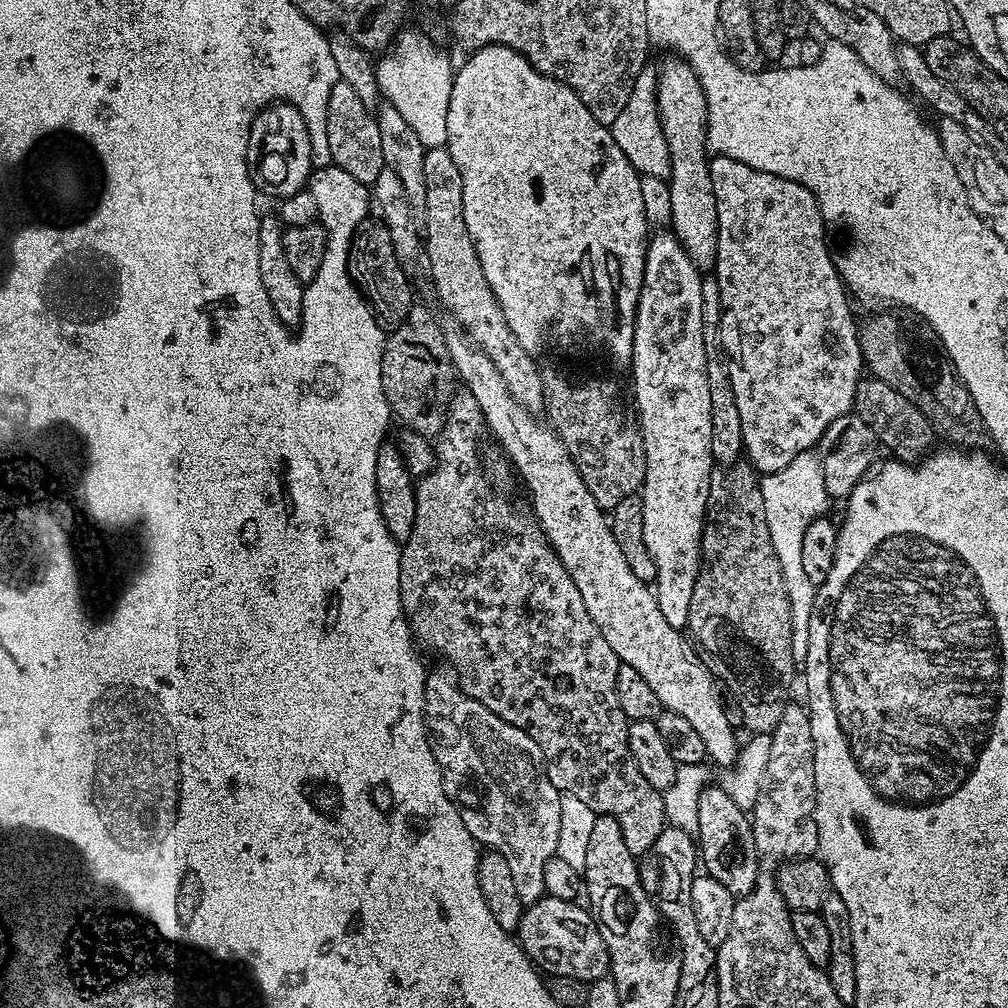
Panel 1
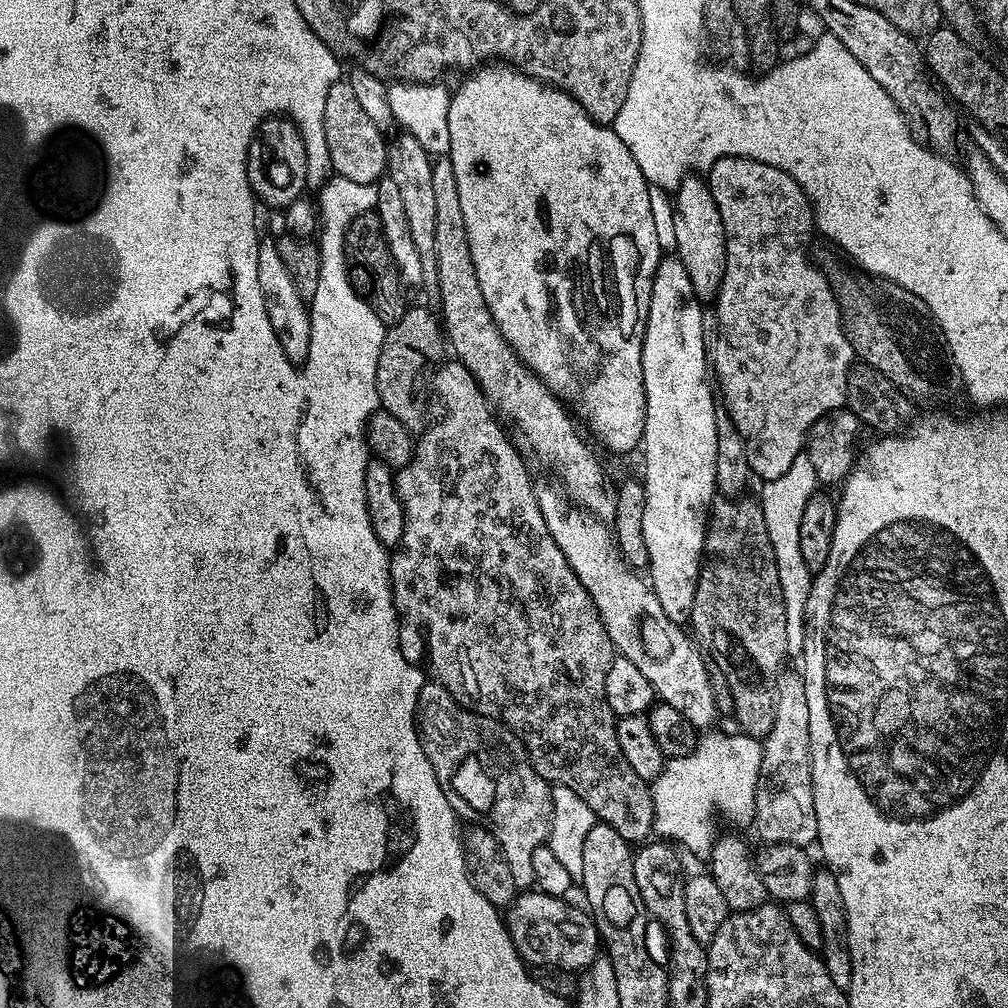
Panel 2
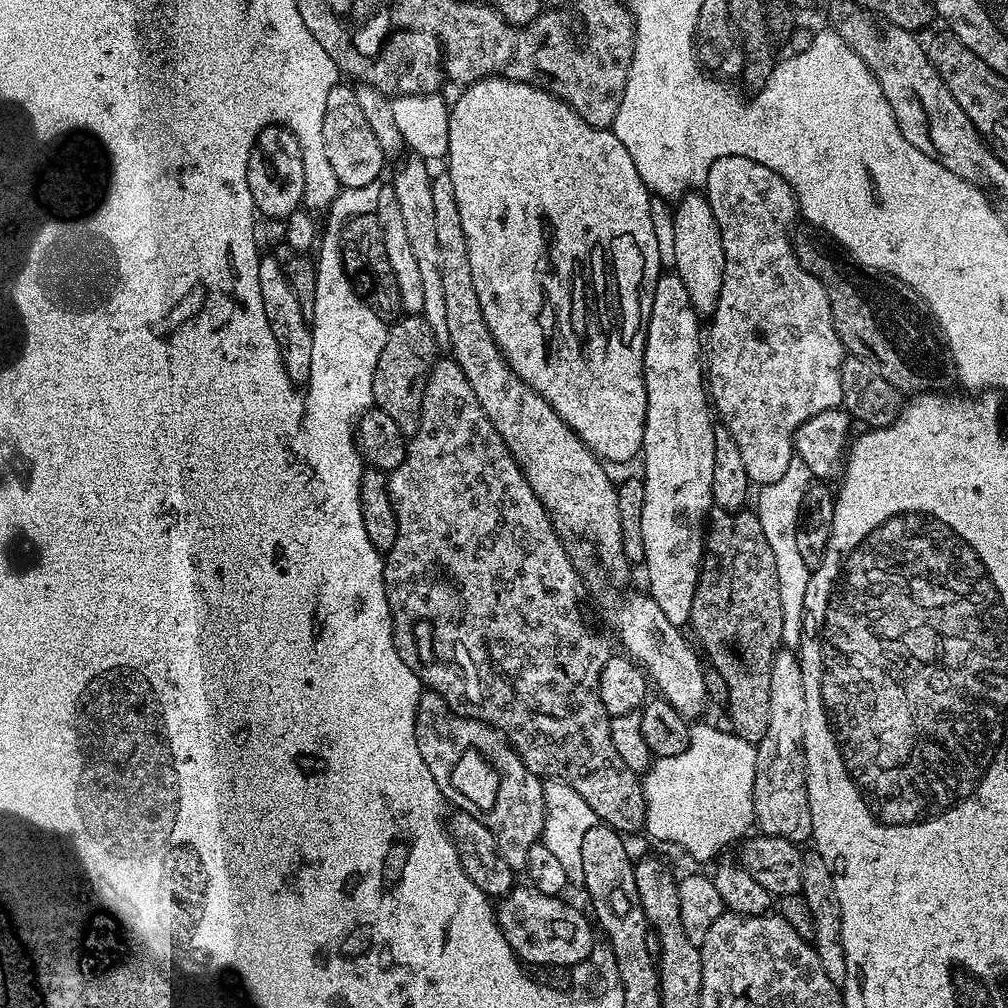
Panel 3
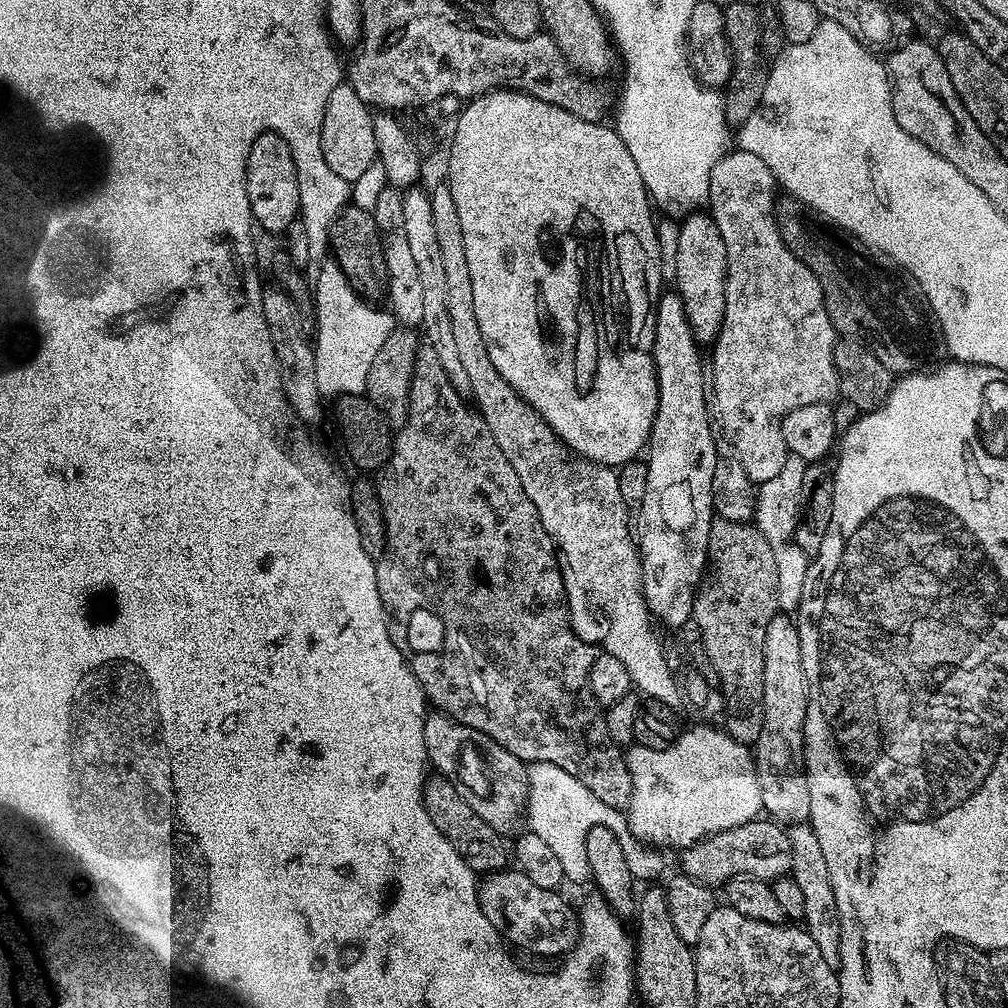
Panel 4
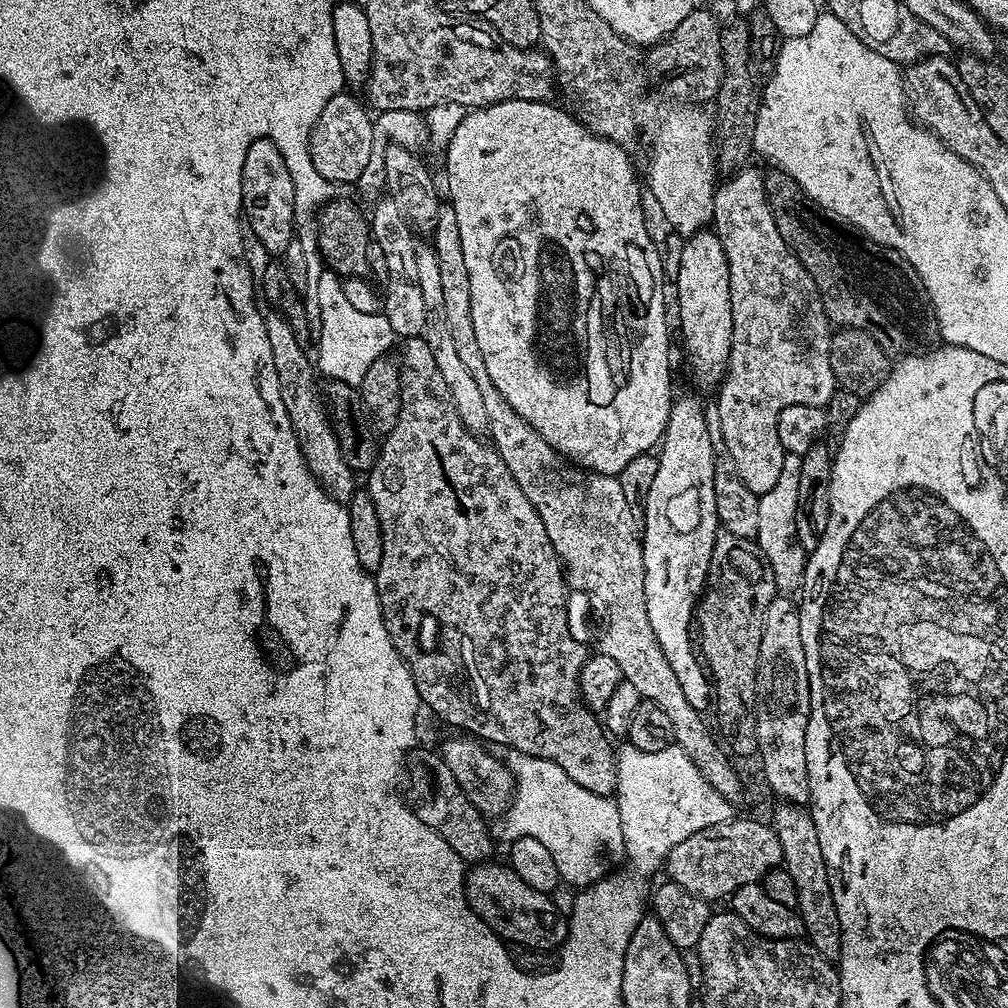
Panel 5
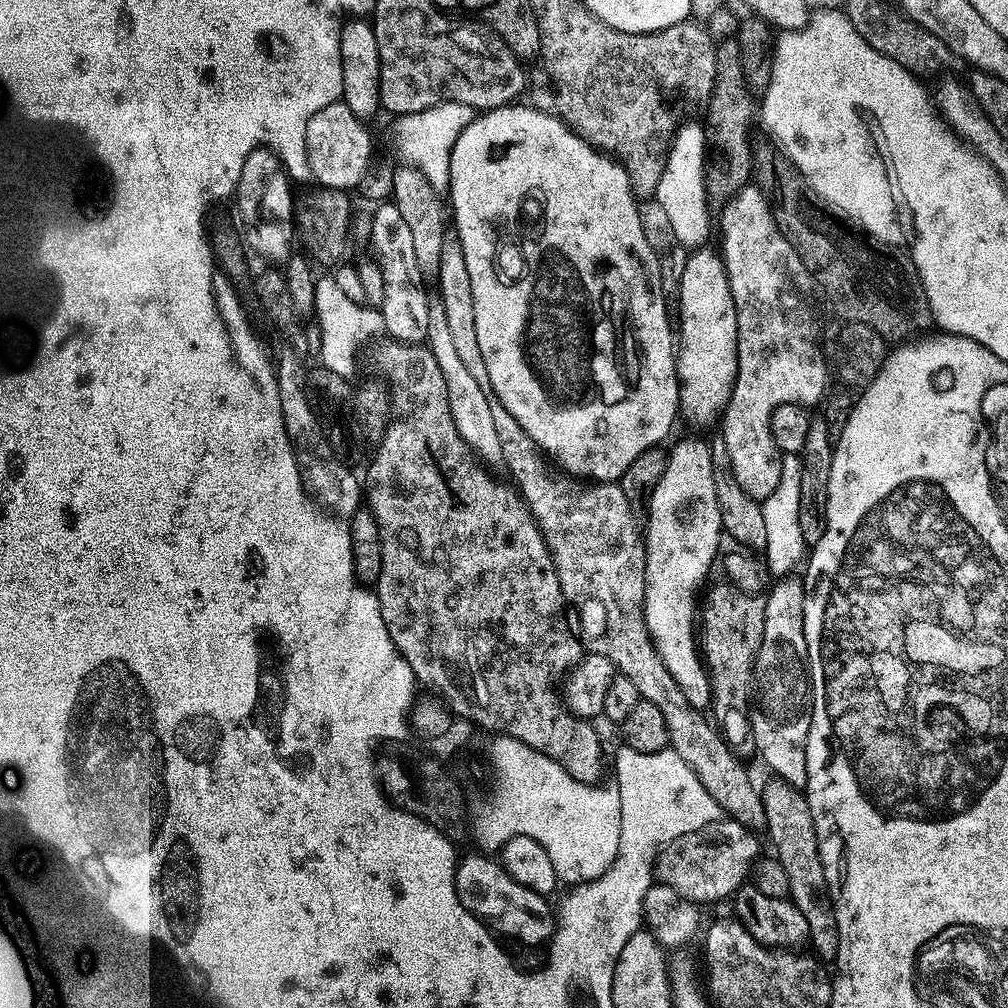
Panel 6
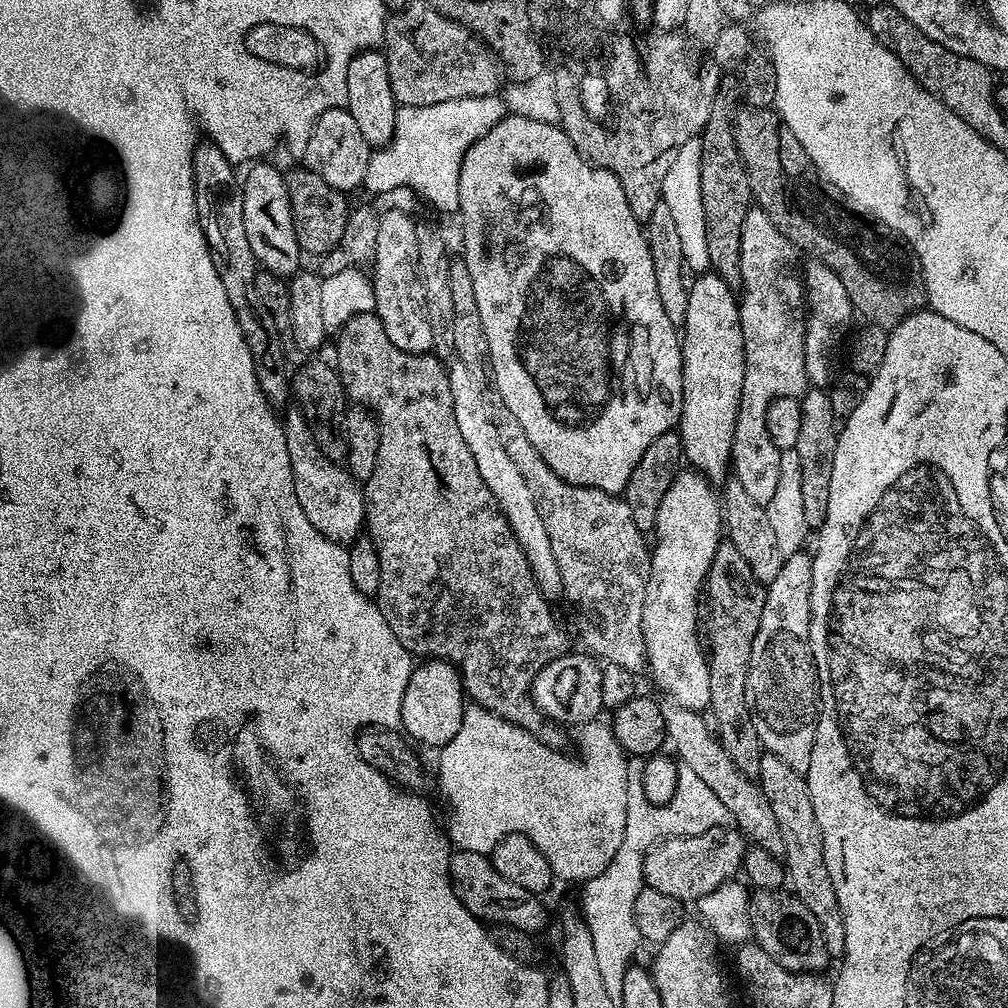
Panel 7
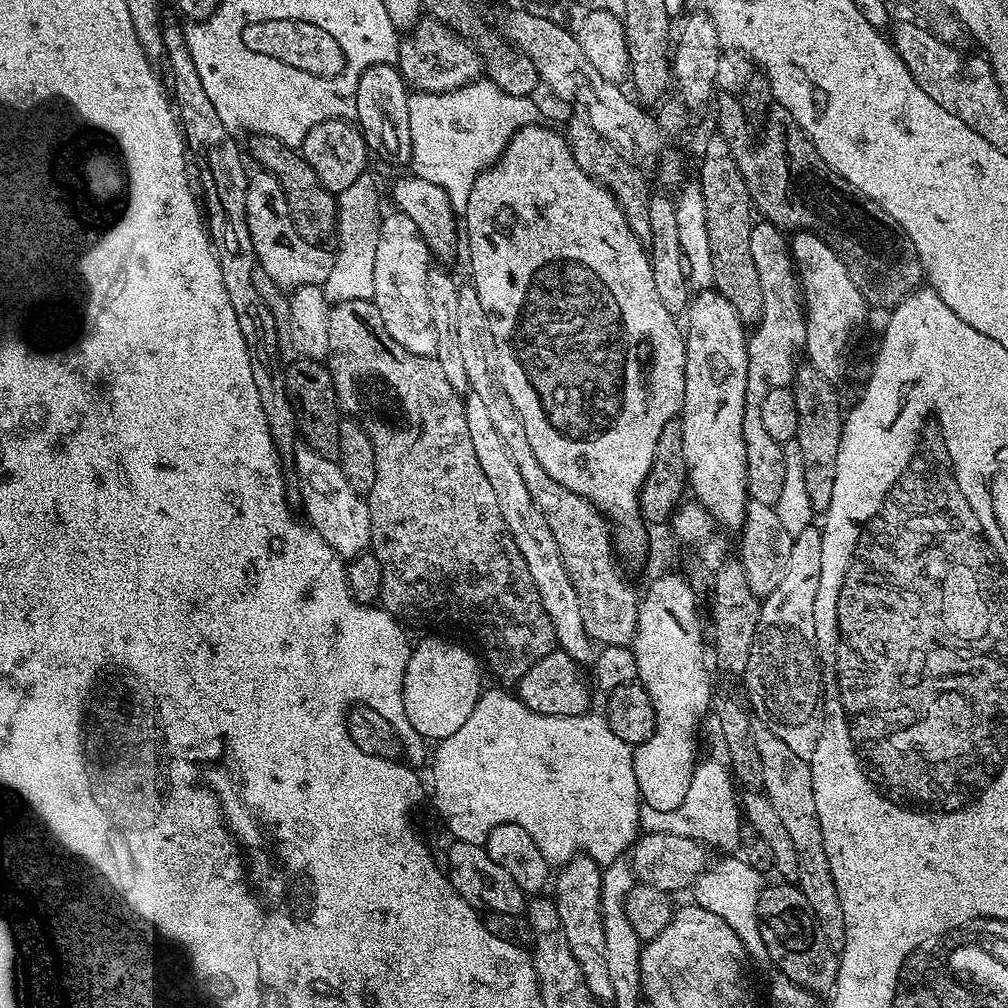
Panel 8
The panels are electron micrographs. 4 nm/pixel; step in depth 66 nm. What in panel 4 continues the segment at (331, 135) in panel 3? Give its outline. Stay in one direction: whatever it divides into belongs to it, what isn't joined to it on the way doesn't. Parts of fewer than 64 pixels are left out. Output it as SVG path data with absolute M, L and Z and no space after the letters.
M341 82L334 86L330 98L326 98L325 117L322 118L321 144L326 165L334 170L338 178L357 182L377 163L378 157L374 146L373 113L369 105L358 98L351 84Z

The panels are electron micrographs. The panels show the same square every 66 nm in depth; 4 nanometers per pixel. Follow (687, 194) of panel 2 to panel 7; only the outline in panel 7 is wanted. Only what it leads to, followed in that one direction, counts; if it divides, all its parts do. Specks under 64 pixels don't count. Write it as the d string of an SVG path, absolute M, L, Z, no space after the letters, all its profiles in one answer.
M709 270L695 277L688 289L686 320L682 329L682 410L678 431L682 456L695 471L708 477L709 481L723 481L729 475L732 463L732 439L734 422L738 416L738 402L742 394L744 377L744 347L740 329L740 305L733 285Z

